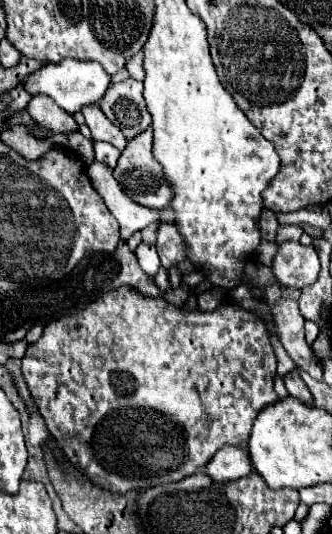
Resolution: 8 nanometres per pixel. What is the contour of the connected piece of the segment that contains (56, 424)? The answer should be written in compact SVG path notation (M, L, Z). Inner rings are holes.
M117 288L113 292L99 296L85 310L73 316L63 316L55 322L49 322L43 330L43 336L35 344L27 346L27 352L21 362L23 362L23 378L27 382L27 388L57 448L93 484L119 494L125 494L129 490L139 490L139 488L151 488L157 484L177 482L201 470L221 446L225 444L245 446L245 440L249 440L249 432L253 428L253 420L257 418L257 412L261 412L265 404L273 404L273 400L279 400L279 396L273 390L273 380L277 374L277 358L269 340L267 324L255 312L245 310L239 304L231 304L231 302L219 304L217 310L213 312L201 312L201 310L185 310L183 306L169 304L163 298L141 296L141 292L137 292L135 288Z

